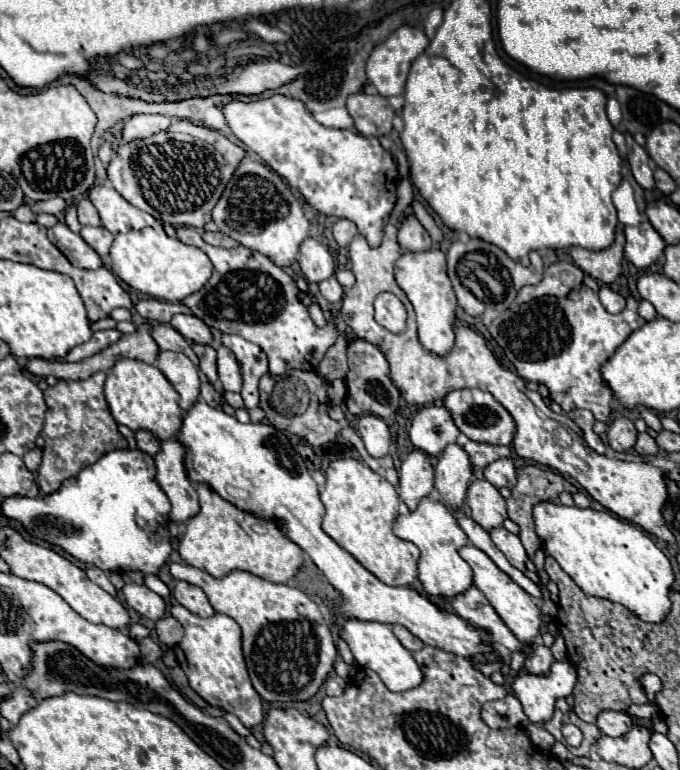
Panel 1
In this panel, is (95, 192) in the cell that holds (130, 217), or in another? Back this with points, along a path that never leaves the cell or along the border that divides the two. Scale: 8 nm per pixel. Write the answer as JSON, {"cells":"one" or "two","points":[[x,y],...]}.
{"cells":"one","points":[[131,215]]}

